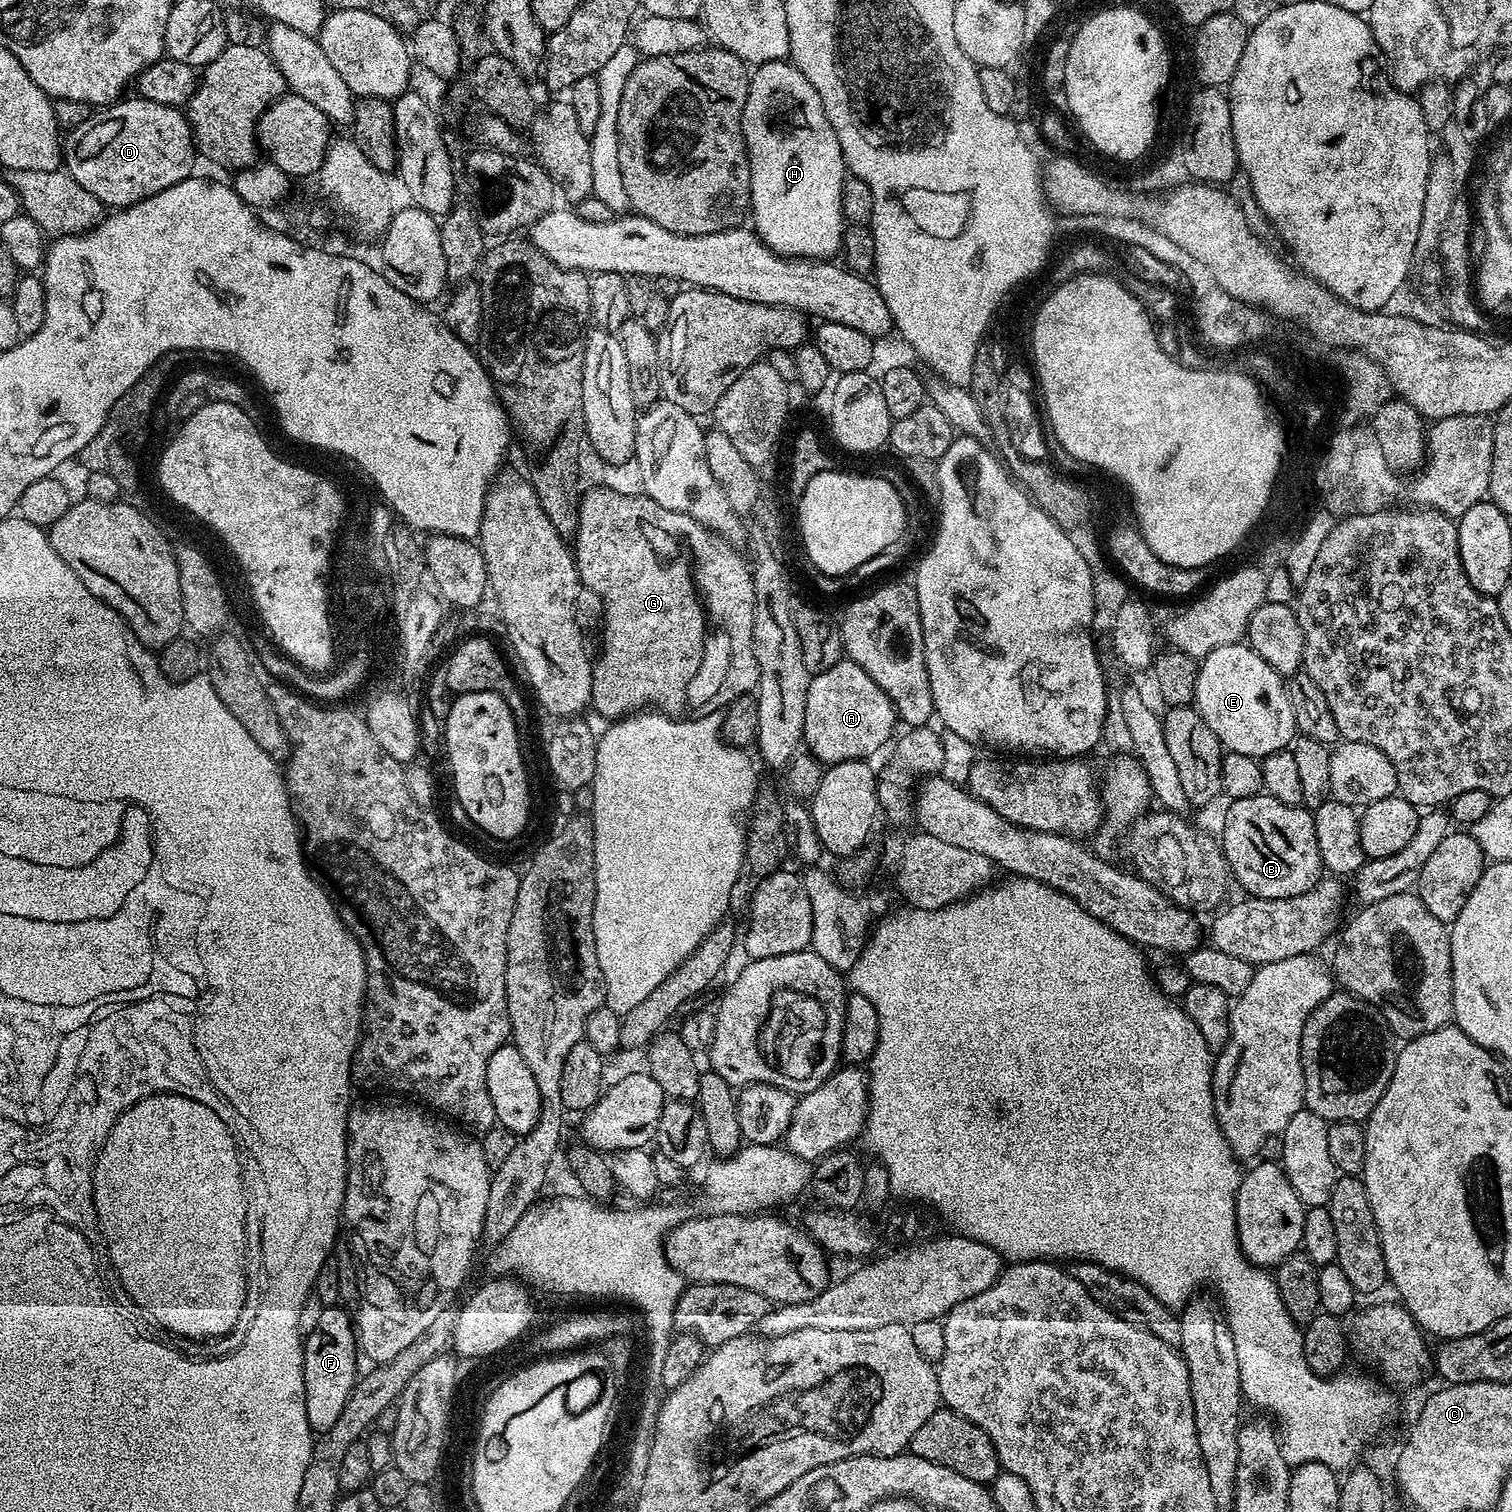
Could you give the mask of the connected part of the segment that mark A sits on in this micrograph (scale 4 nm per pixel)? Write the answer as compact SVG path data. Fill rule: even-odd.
M842 658L830 670L812 676L806 694L803 743L821 764L831 766L857 758L872 758L872 755L893 739L892 731L898 725L896 708L890 698L877 686L872 678L852 660Z

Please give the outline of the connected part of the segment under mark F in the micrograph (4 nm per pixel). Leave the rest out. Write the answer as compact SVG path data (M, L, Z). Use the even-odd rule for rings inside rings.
M325 1306L322 1310L321 1322L317 1331L304 1340L304 1381L306 1382L306 1414L313 1433L323 1434L338 1422L338 1414L344 1412L346 1402L358 1379L356 1372L356 1356L358 1357L358 1337L354 1327L353 1317L347 1316L345 1309L340 1306Z

